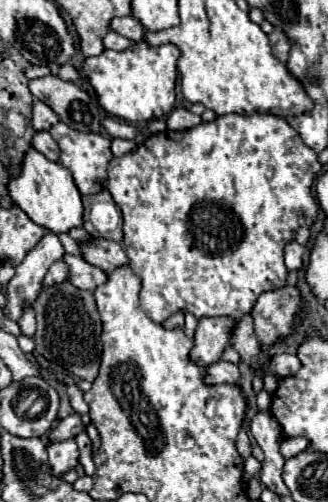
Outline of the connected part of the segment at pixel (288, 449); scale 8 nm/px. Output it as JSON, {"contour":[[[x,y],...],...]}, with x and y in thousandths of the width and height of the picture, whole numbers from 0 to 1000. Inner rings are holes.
{"contour":[[[905,871],[905,875],[863,875],[851,902],[857,902],[869,914],[887,914],[887,910],[899,910],[905,902],[918,902],[918,898],[936,894],[936,890],[942,890],[942,878],[936,878],[936,875],[918,875],[918,871]]]}

